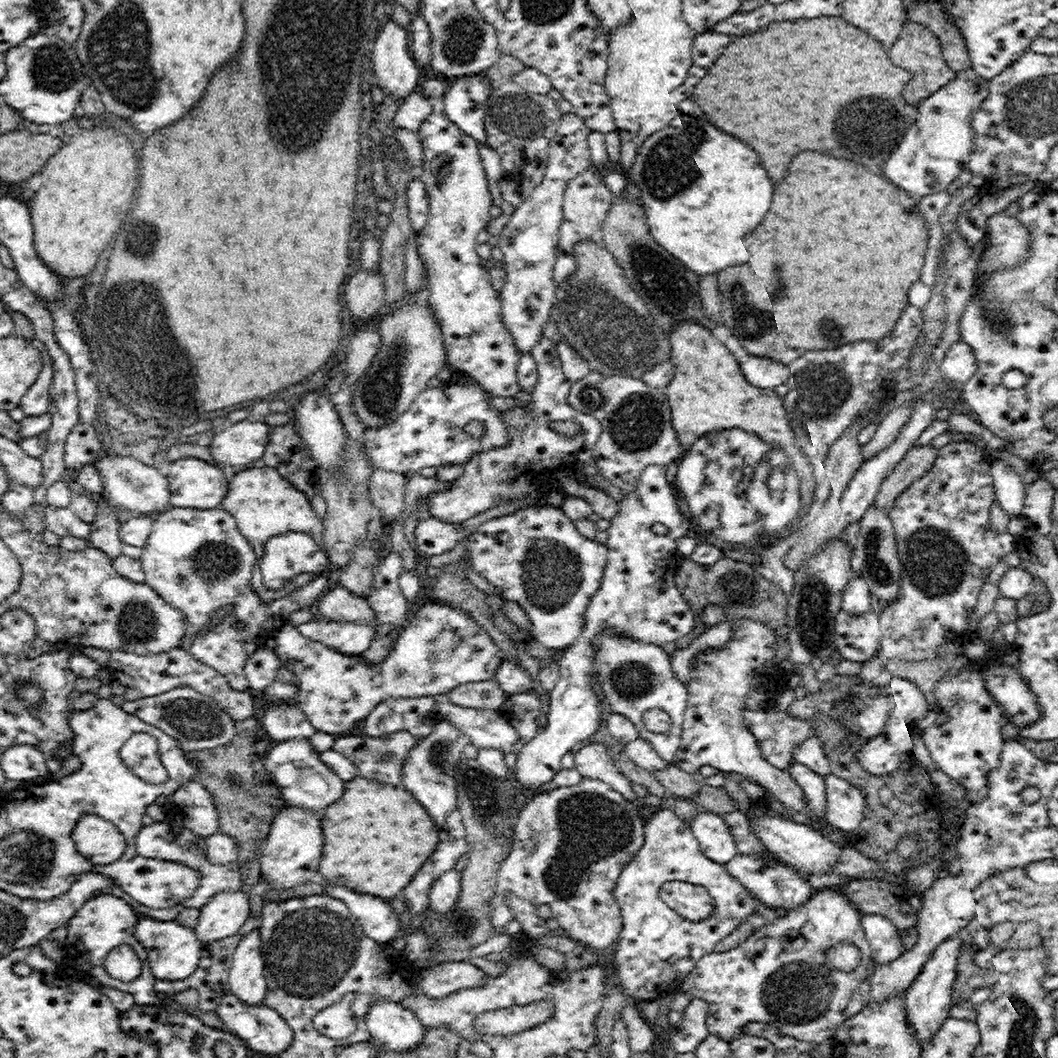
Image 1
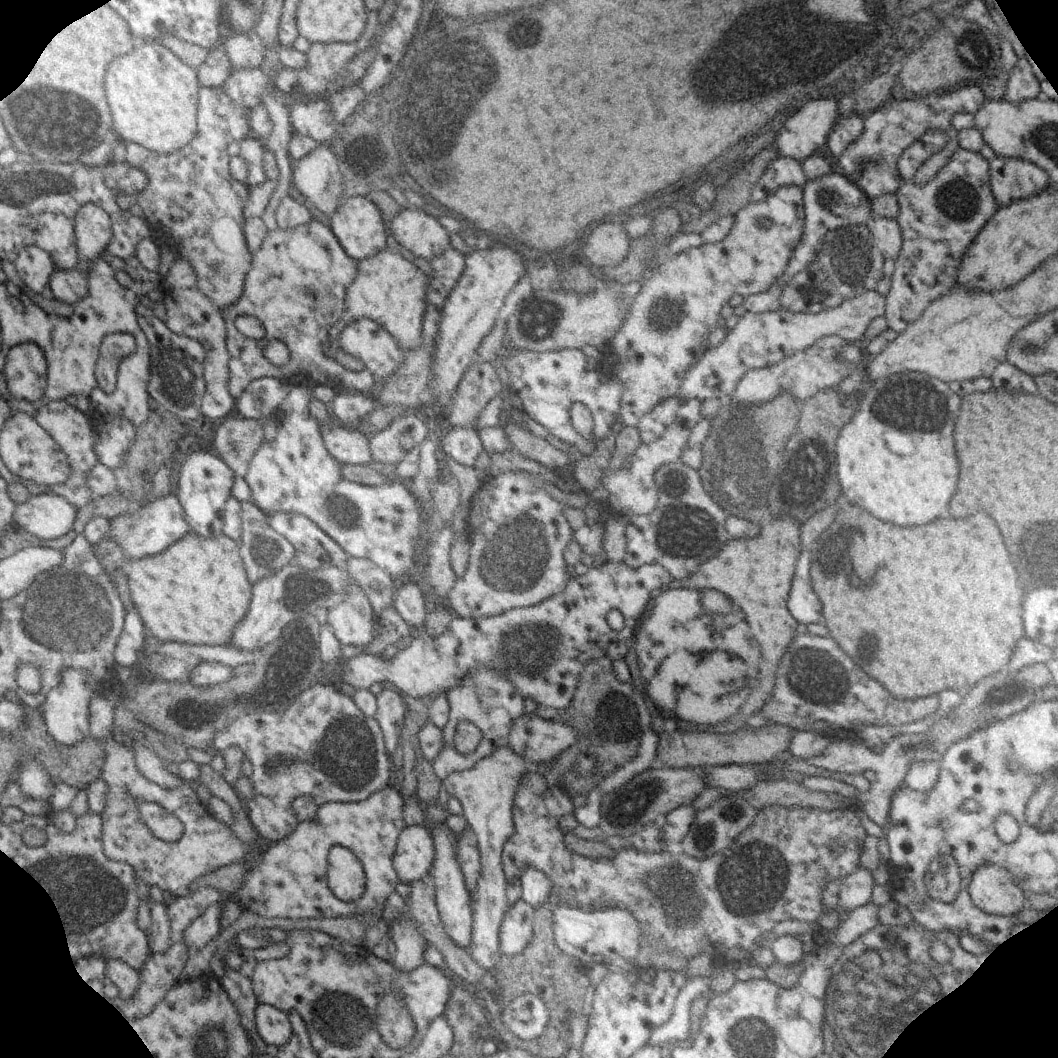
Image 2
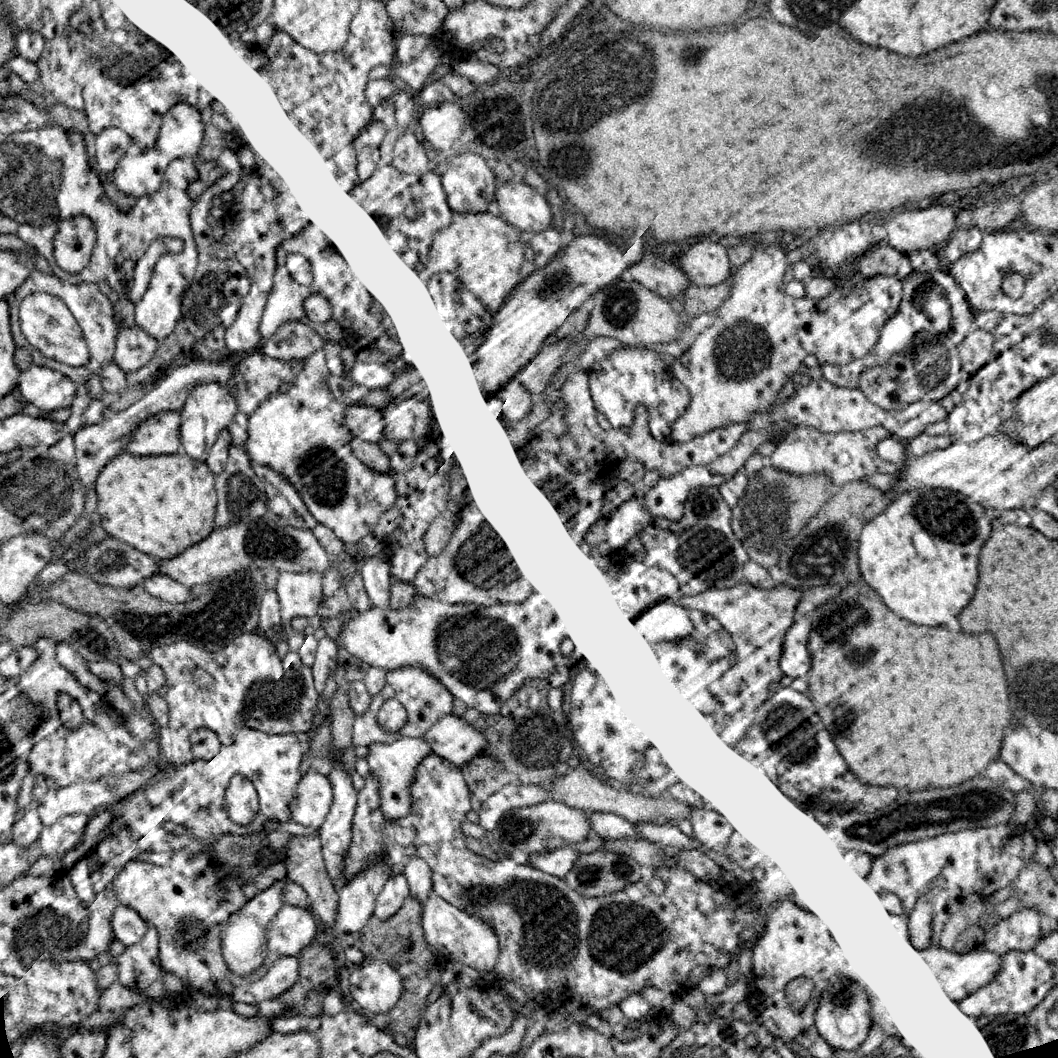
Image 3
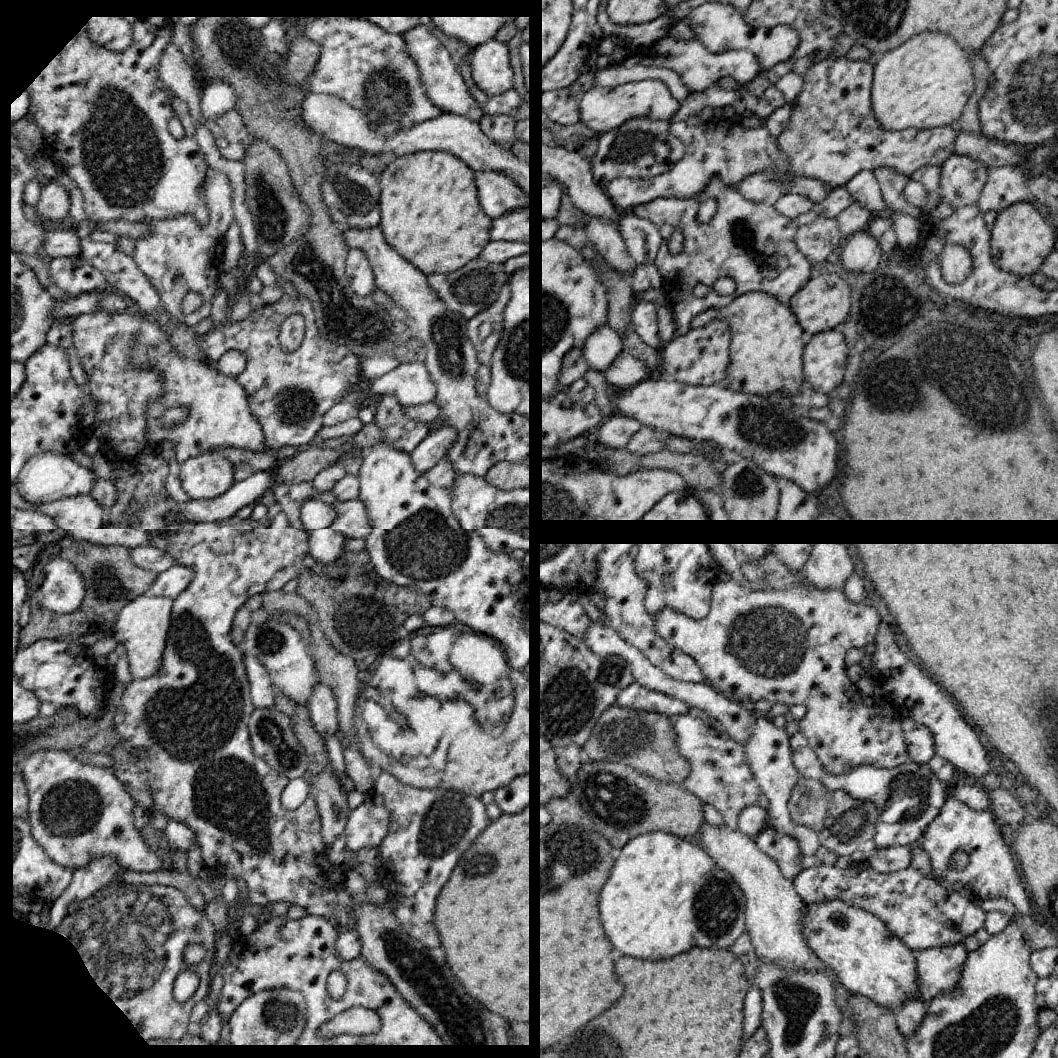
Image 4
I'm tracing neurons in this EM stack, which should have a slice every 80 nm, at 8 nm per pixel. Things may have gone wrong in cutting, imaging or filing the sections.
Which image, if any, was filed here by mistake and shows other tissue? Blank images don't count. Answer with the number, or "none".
none

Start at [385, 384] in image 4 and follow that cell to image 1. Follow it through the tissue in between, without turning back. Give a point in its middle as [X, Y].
[487, 729]

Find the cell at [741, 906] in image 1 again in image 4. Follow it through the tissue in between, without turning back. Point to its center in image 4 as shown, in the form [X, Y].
[218, 416]

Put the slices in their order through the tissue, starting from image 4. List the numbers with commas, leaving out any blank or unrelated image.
4, 3, 2, 1

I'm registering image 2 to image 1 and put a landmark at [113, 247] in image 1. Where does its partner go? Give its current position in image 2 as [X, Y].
[495, 18]

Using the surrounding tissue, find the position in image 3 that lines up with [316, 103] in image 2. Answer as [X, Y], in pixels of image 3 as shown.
[466, 57]

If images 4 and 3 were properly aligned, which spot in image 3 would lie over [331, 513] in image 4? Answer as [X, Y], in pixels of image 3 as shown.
[393, 706]

